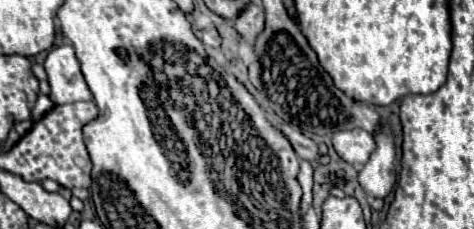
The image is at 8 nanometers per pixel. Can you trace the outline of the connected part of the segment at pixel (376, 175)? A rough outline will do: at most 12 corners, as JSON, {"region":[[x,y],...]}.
{"region":[[374,134],[376,150],[358,172],[368,196],[386,198],[396,182],[392,136]]}

